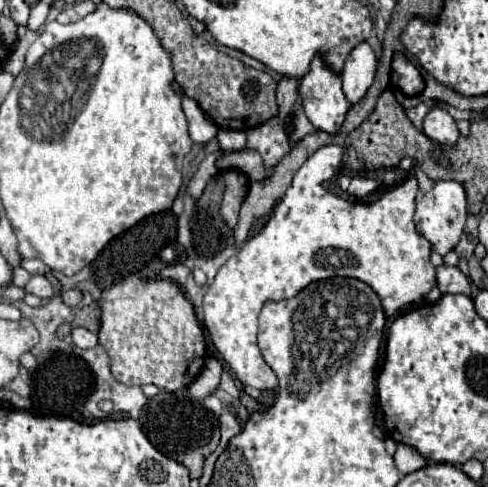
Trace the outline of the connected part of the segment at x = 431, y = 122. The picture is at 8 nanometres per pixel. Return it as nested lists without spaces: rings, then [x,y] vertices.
[[[434,107],[426,119],[424,119],[424,133],[442,145],[456,145],[460,133],[456,127],[456,121],[450,117],[450,113],[446,109],[438,109]]]

